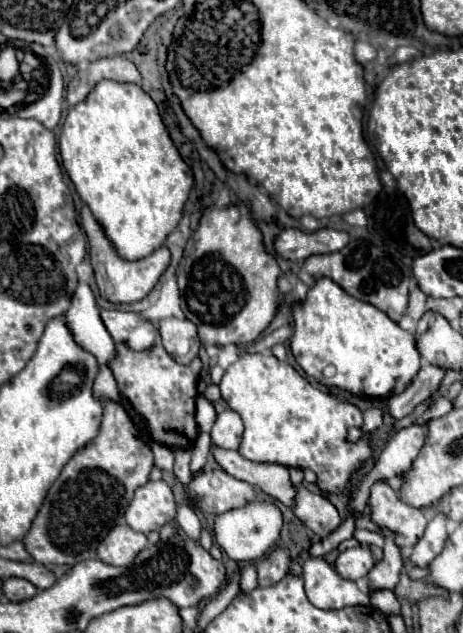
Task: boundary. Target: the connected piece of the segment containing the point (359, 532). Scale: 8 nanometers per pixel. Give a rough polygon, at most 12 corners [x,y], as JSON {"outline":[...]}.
{"outline":[[356,529],[354,539],[362,546],[383,547],[378,533]]}

